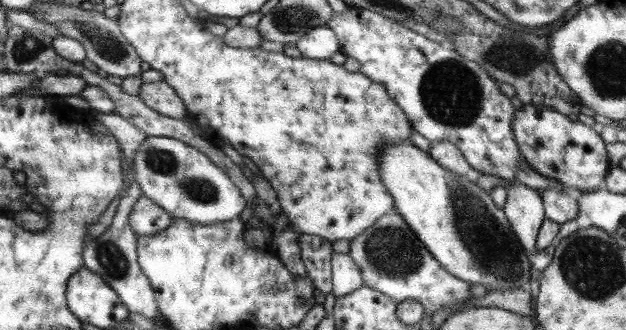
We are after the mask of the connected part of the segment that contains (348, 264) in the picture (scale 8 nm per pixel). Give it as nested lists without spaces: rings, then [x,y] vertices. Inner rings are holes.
[[[349,253],[331,255],[331,273],[334,299],[346,296],[364,285],[358,265],[349,257]]]

